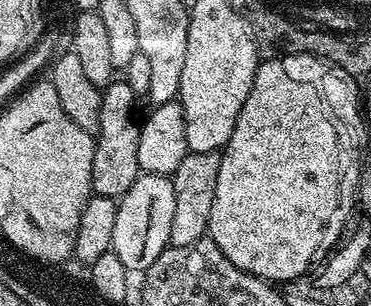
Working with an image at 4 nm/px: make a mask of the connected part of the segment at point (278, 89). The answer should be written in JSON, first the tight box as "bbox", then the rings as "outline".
{"bbox":[207,57,353,285],"outline":[[[278,57],[264,58],[255,70],[253,89],[249,89],[249,97],[241,105],[233,137],[229,137],[221,152],[221,173],[217,173],[217,193],[207,226],[209,237],[237,269],[275,285],[283,285],[279,283],[287,283],[298,275],[306,276],[307,259],[323,239],[330,247],[335,245],[339,238],[335,231],[319,231],[327,223],[327,215],[335,211],[335,203],[339,203],[339,219],[350,220],[353,215],[347,199],[339,199],[339,159],[327,159],[319,121],[327,117],[327,111],[317,101],[317,117],[313,117],[313,91],[315,87],[307,87],[307,83],[291,83],[287,71],[279,67]]]}

